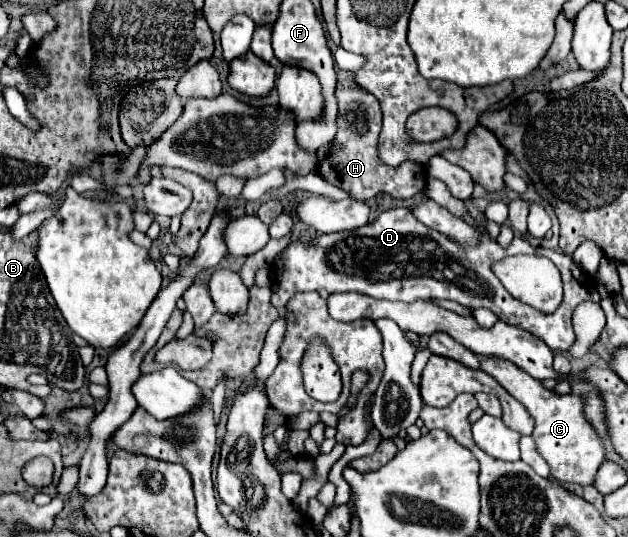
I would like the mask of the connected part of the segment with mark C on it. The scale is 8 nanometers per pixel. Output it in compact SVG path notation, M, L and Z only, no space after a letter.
M480 357L480 369L492 375L536 419L532 437L536 439L540 455L550 465L550 475L560 483L576 483L582 487L592 485L598 467L604 463L606 449L584 415L584 399L580 395L558 395L548 391L542 381L530 377L526 371L502 357Z

